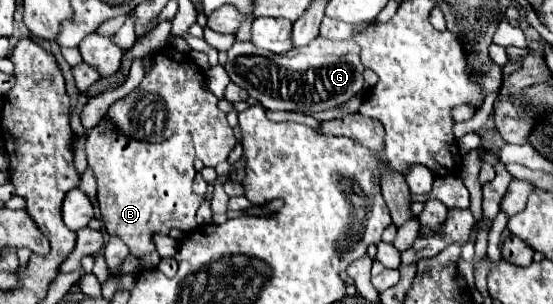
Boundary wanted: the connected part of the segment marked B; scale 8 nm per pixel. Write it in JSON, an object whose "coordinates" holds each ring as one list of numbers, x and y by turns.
{"coordinates":[[103,117,87,133,85,153,87,153,89,169,93,169,93,175,97,181,97,201,99,201,105,229,109,235,121,237,131,249,131,255,141,257,151,253,155,249,155,243,153,243,155,233,167,235,173,227,179,227,185,233,191,233,197,227,195,213,201,205,201,199,193,193,193,179,197,171,193,167,195,151,189,135,177,133,165,143,141,143,139,139,129,139,129,135,121,135,117,127,113,127,113,121,109,117]]}

